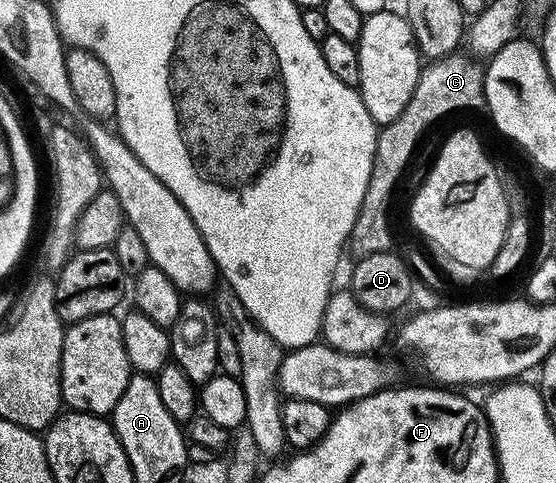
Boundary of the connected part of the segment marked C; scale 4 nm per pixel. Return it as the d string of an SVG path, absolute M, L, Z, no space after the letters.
M452 54L439 60L431 60L420 71L417 86L405 110L401 110L397 118L393 118L388 124L382 125L376 133L373 170L370 172L369 185L366 187L349 237L350 251L352 248L356 257L392 251L392 247L387 245L387 237L393 234L393 227L387 221L387 204L407 168L407 163L411 160L411 155L415 152L415 147L419 144L419 139L423 136L423 131L450 112L459 112L462 108L484 107L484 65L476 62L470 55L459 55Z

